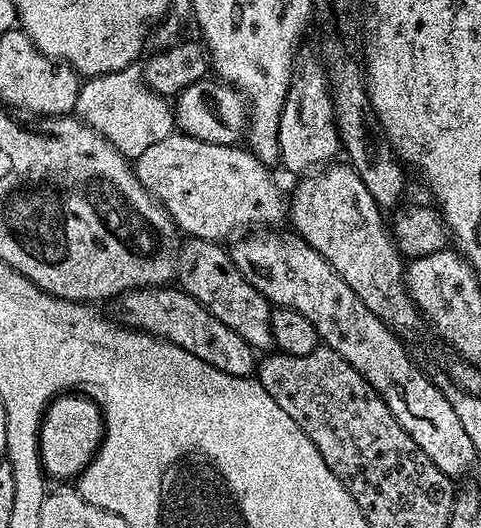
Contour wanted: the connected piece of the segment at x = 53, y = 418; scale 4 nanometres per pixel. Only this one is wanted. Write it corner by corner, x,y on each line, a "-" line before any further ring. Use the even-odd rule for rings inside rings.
64,393
51,400
40,420
38,446
45,476
75,480
89,465
104,439
104,416
99,403
87,394

